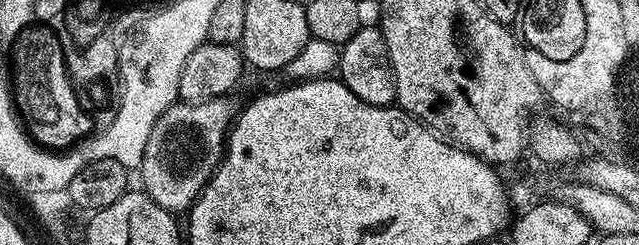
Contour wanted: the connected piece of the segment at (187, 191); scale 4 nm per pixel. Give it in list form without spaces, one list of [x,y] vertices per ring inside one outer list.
[[[228,96],[205,102],[177,100],[170,108],[166,108],[166,112],[162,112],[162,116],[158,116],[158,120],[154,120],[154,128],[150,128],[150,140],[146,140],[146,152],[138,171],[139,185],[144,193],[152,197],[154,204],[173,212],[184,212],[193,206],[196,197],[204,191],[204,186],[212,179],[224,157],[226,135],[238,113],[238,106],[232,100]]]

